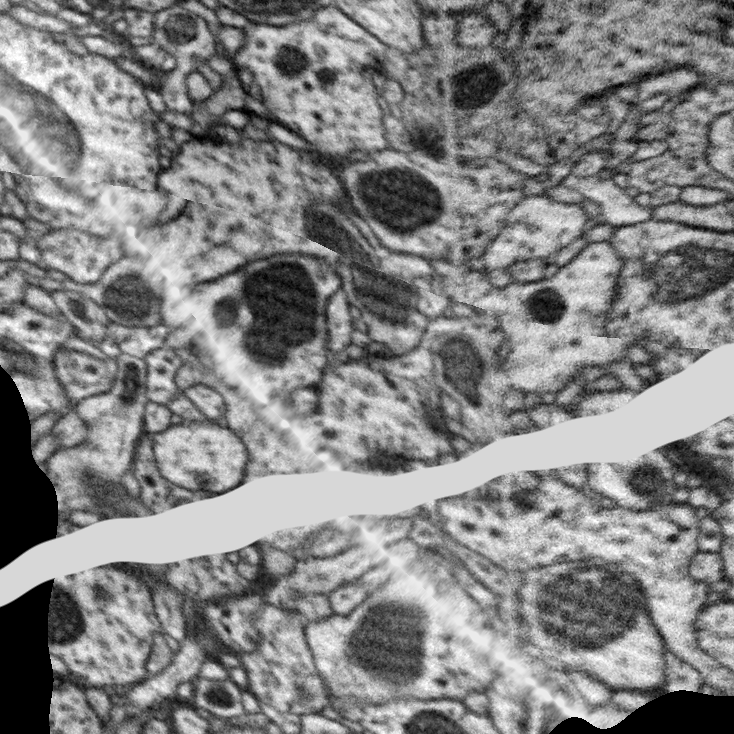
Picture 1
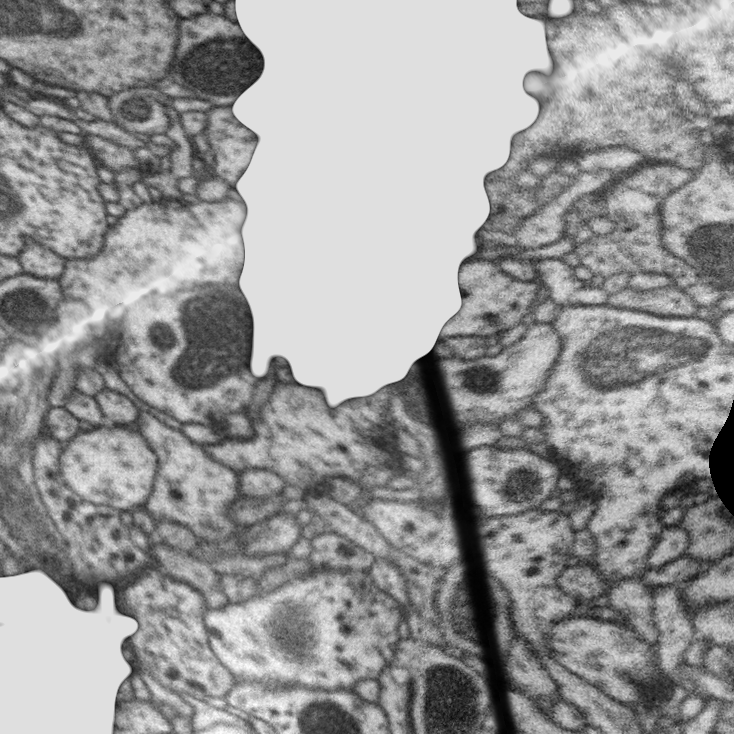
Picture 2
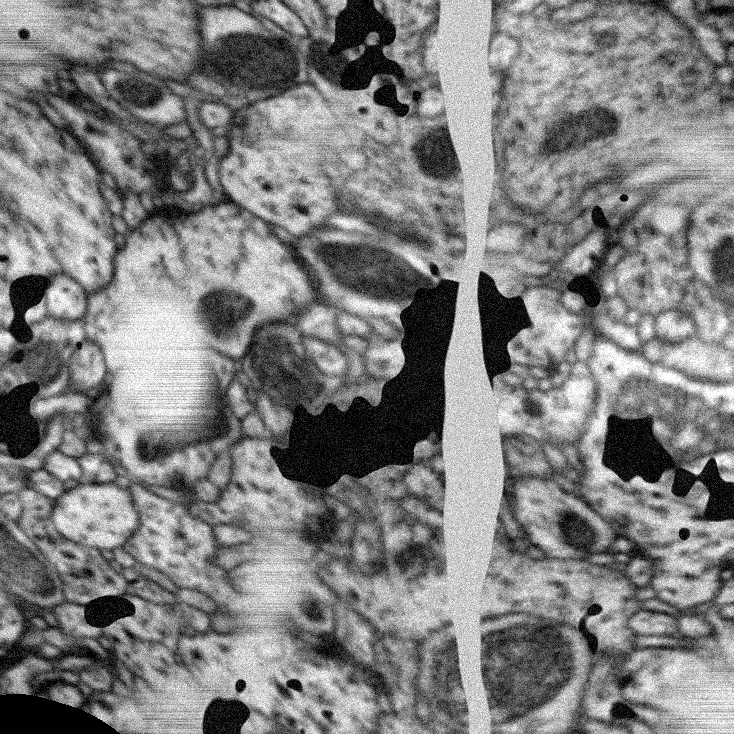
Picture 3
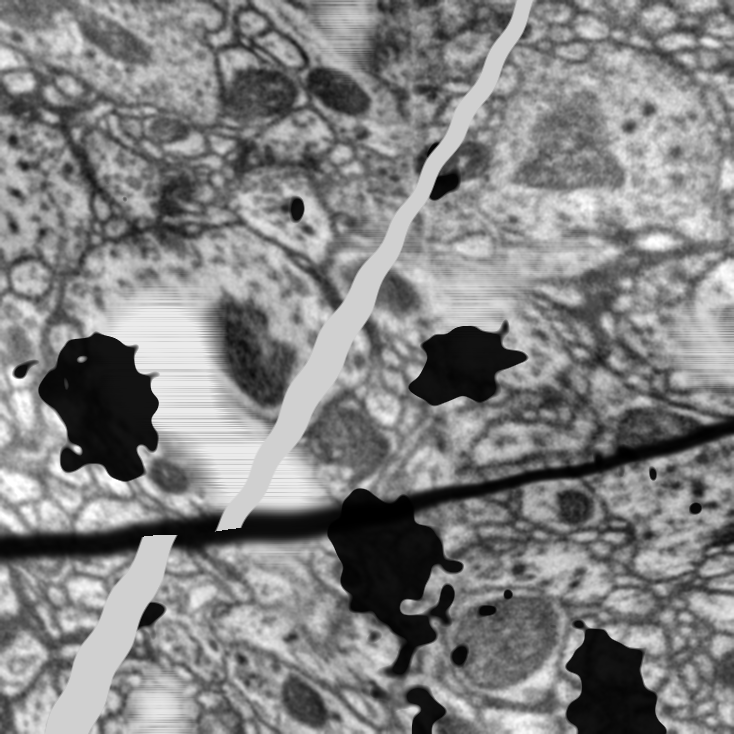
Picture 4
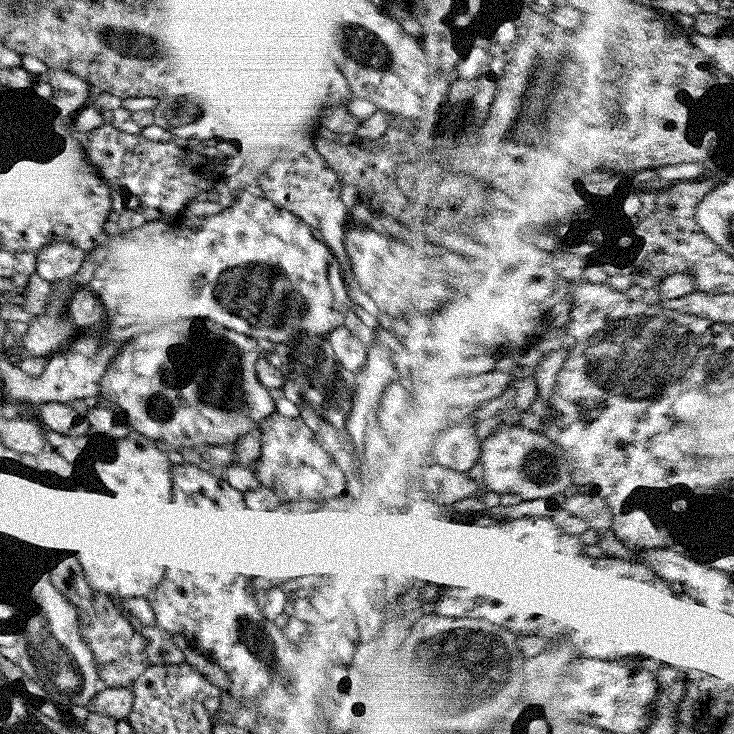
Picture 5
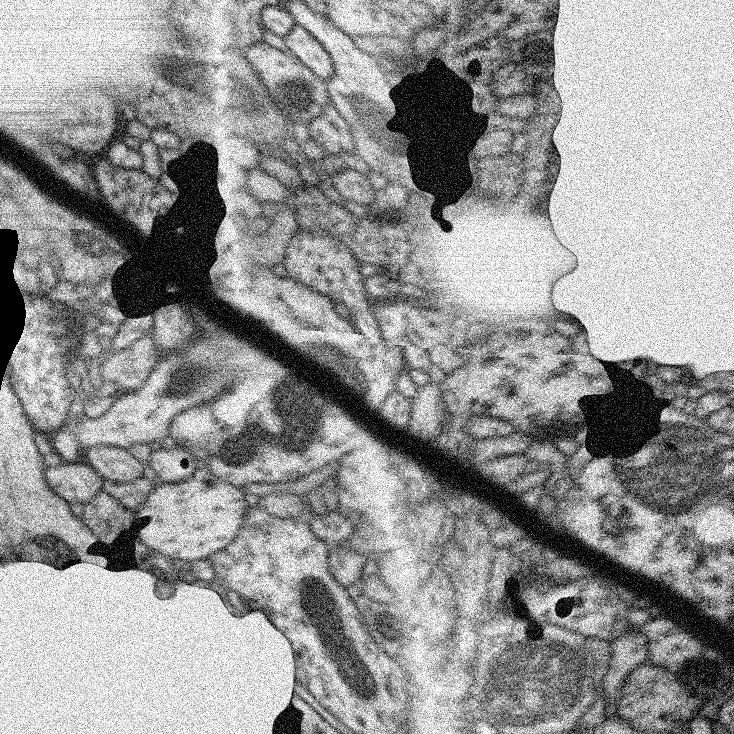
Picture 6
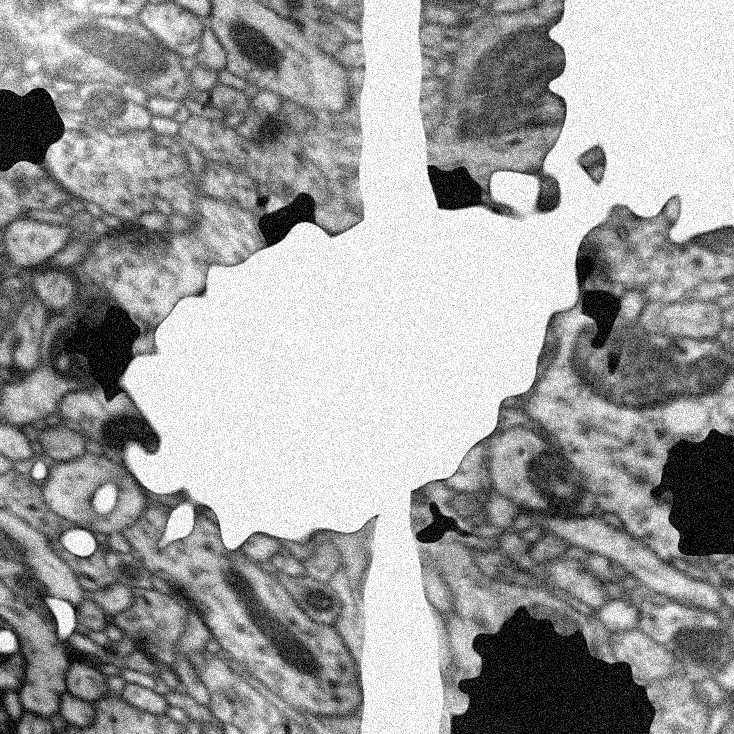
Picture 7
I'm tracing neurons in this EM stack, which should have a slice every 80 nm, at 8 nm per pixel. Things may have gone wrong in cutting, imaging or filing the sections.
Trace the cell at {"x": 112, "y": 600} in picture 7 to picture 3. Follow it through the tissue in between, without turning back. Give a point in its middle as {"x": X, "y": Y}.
{"x": 78, "y": 621}

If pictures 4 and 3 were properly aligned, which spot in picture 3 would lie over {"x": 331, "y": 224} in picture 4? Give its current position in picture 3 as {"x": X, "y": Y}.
{"x": 326, "y": 206}

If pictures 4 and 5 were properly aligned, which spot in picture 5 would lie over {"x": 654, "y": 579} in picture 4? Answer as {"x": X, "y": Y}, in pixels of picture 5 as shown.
{"x": 640, "y": 553}

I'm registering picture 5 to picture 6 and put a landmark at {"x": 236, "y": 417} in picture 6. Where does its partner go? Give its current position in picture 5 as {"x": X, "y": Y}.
{"x": 154, "y": 374}

